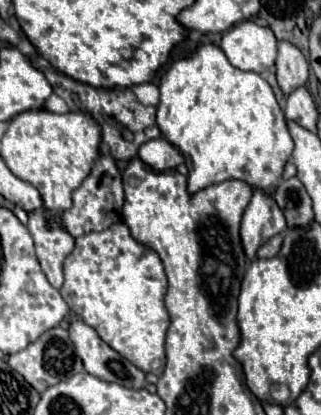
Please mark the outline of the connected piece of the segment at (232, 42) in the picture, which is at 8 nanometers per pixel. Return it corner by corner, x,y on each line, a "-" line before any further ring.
245,20
223,34
221,50
235,68
265,74
275,64
277,40
271,28

